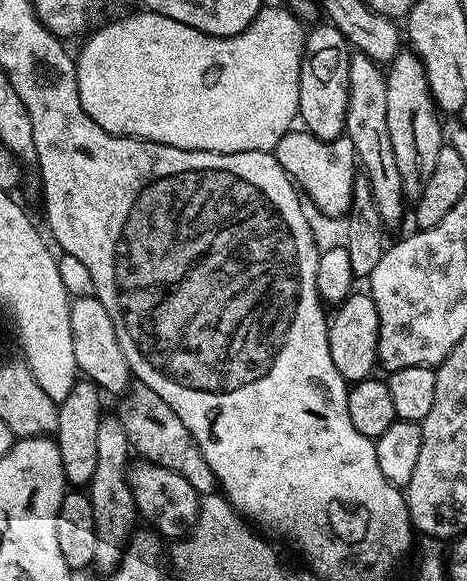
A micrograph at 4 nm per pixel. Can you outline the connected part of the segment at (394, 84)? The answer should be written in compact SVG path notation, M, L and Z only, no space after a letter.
M400 50L398 55L389 62L385 72L388 89L388 137L392 141L392 153L396 153L396 169L400 169L405 198L416 201L422 196L424 185L428 185L428 177L432 177L432 169L436 169L436 157L440 157L440 149L444 146L442 123L438 120L440 112L434 105L428 77L424 73L424 65L413 50Z

